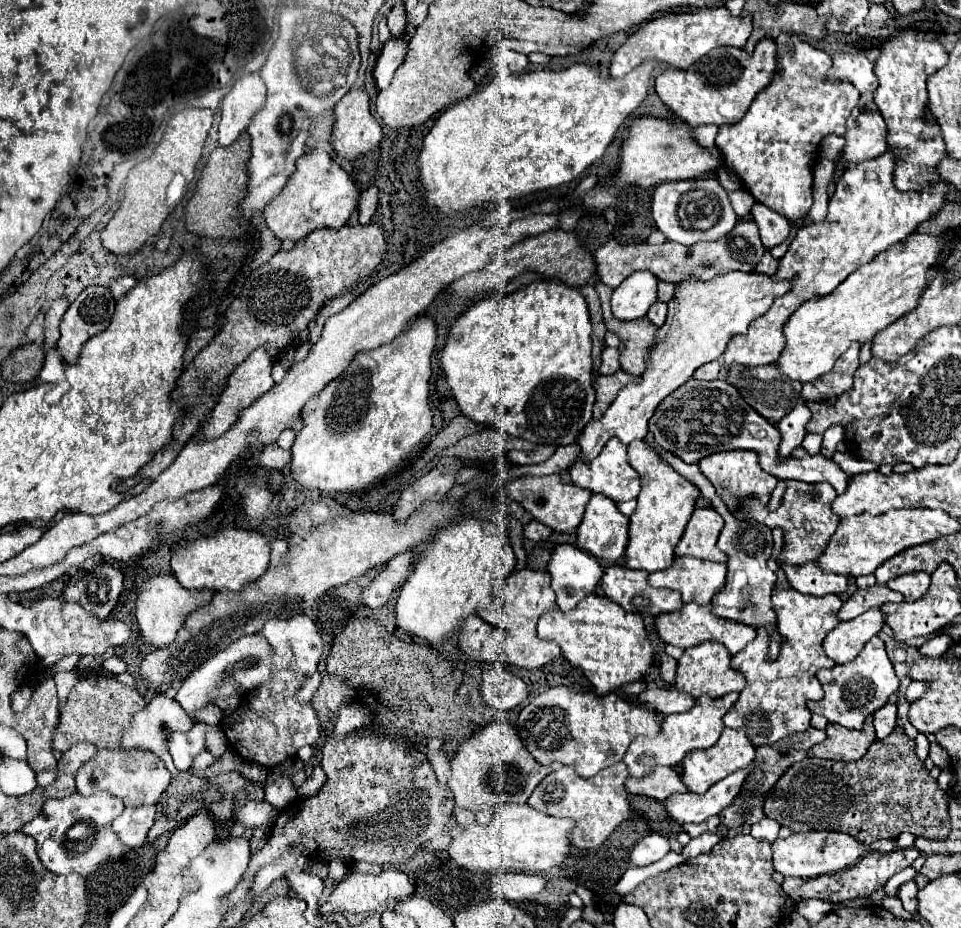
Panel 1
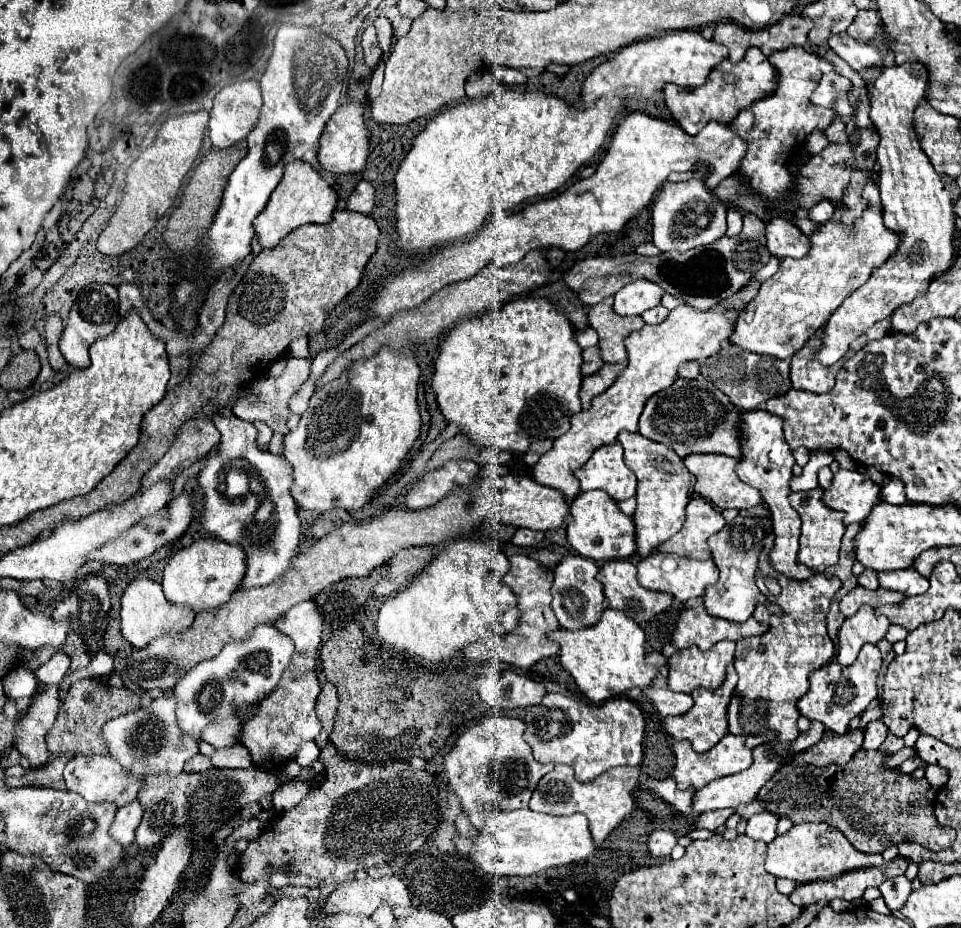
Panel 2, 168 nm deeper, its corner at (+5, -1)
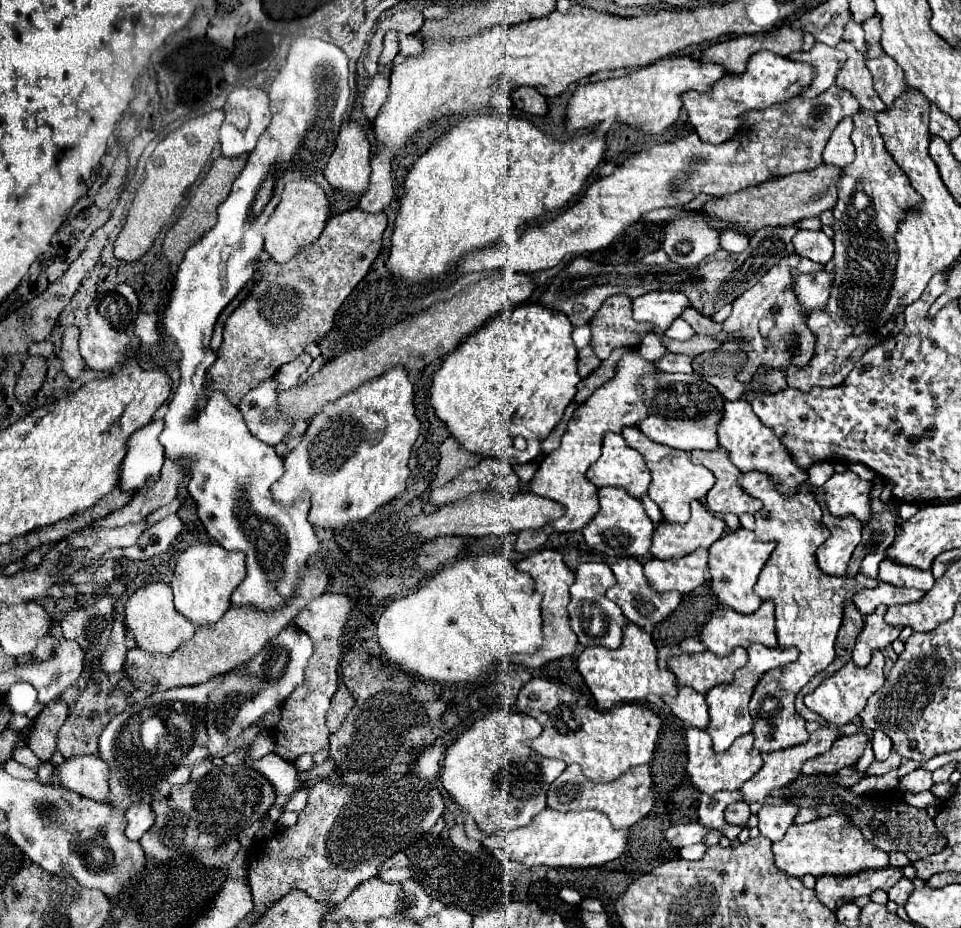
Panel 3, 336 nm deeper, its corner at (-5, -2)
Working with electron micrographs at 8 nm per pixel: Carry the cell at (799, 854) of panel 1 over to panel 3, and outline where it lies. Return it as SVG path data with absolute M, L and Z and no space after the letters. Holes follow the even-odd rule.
M831 813L805 825L791 825L779 843L773 843L775 865L791 877L803 877L807 873L815 877L823 875L851 875L863 869L883 869L889 865L887 853L875 849L871 841L863 839L859 827L843 813Z

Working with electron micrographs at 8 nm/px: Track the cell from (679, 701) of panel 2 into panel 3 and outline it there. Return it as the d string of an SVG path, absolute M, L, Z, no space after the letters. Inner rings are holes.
M681 687L677 697L669 701L669 707L675 717L685 721L691 727L705 729L709 723L709 713L707 713L707 701L705 695L697 693L691 687Z

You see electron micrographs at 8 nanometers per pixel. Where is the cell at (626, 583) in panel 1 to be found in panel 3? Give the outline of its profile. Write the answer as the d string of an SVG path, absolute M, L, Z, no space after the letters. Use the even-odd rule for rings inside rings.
M621 557L621 559L617 559L617 561L611 565L611 569L613 569L615 577L617 577L617 583L607 591L607 597L609 597L611 601L615 601L615 603L623 609L625 617L627 617L631 623L643 627L645 631L651 631L659 621L663 621L669 613L673 613L673 611L679 607L679 603L681 603L681 593L679 593L679 591L657 593L655 589L651 589L651 585L647 583L647 579L645 579L645 575L643 575L643 565L641 565L637 559L633 559L633 557Z

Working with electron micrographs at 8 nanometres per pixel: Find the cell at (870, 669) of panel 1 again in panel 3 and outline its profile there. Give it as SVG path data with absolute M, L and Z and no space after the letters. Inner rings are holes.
M873 651L873 659L867 667L855 667L853 661L845 663L835 675L827 677L813 693L805 695L805 699L803 699L805 707L809 707L811 711L821 715L831 725L853 723L857 719L859 711L867 705L869 695L873 695L885 683L883 665L885 665L885 657L881 655L881 651Z

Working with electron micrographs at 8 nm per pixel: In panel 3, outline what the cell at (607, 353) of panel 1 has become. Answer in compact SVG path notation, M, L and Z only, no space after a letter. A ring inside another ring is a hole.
M583 347L583 349L579 349L577 351L579 353L579 363L577 363L577 371L579 371L579 377L581 379L585 379L595 367L599 367L599 359L597 359L597 355L593 353L593 349L591 347Z

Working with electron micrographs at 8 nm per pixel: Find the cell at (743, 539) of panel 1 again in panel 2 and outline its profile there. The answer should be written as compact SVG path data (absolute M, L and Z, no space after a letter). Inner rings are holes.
M737 516L733 522L725 524L725 528L709 538L709 546L713 552L713 562L717 564L721 576L717 584L709 586L705 590L705 608L709 614L723 618L723 620L733 620L733 622L745 622L753 616L755 608L759 604L765 604L769 612L783 616L783 610L775 604L771 604L761 590L755 584L755 572L759 568L759 554L763 552L763 538L765 530L757 524L757 520Z

